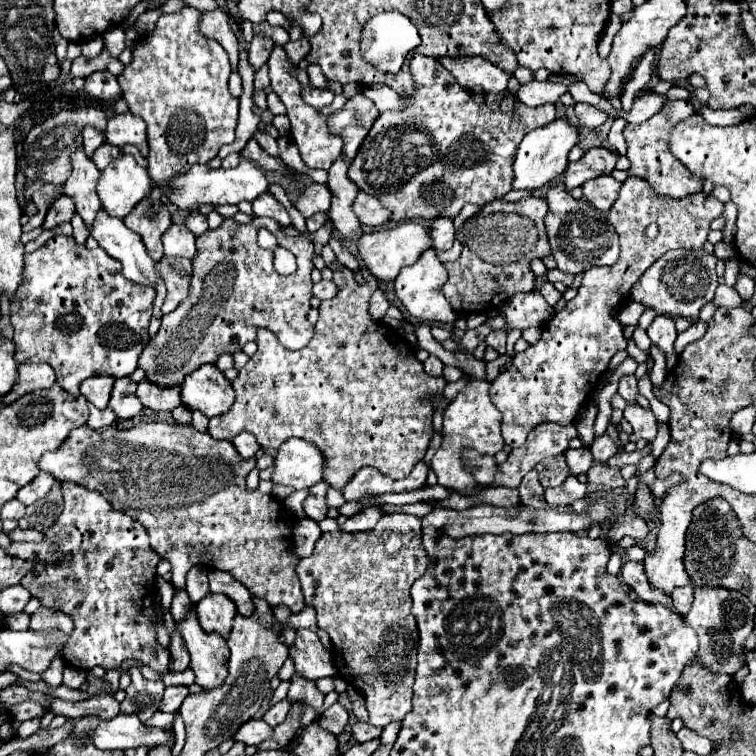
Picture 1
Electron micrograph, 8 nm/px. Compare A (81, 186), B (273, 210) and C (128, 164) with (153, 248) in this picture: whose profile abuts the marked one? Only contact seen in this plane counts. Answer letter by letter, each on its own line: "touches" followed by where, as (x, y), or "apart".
A: apart
B: apart
C: touches (137, 203)

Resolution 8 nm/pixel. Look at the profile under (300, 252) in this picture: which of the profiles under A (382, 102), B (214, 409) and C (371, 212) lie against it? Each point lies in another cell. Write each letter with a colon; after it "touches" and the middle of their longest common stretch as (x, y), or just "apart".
A: apart
B: touches (196, 369)
C: apart

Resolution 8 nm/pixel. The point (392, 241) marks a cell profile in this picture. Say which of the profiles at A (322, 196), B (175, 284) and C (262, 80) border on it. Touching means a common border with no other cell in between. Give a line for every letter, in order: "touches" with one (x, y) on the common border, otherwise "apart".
A: apart
B: apart
C: apart

